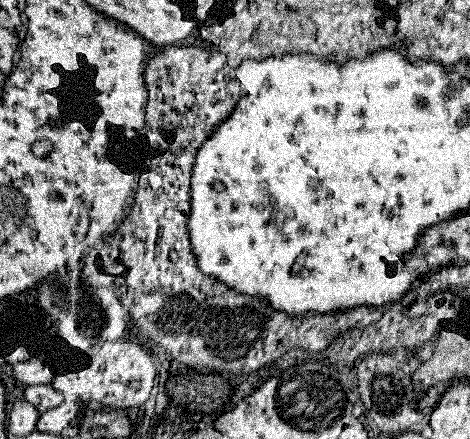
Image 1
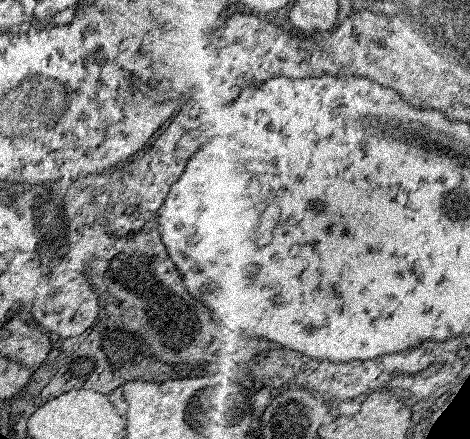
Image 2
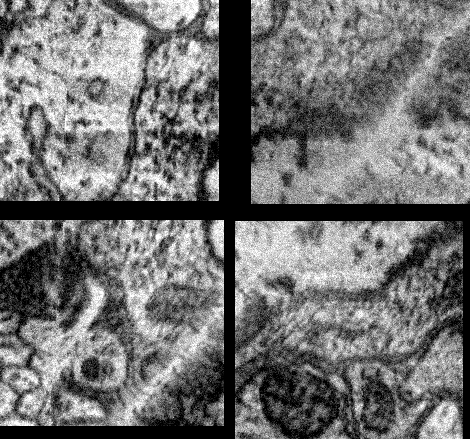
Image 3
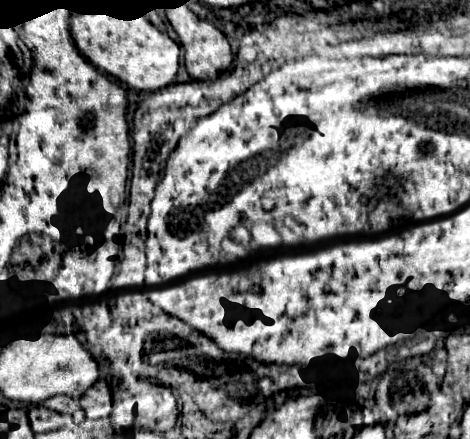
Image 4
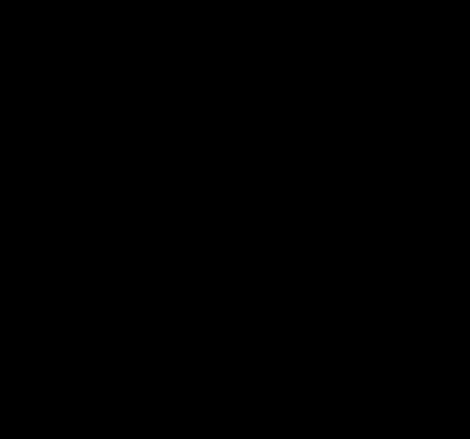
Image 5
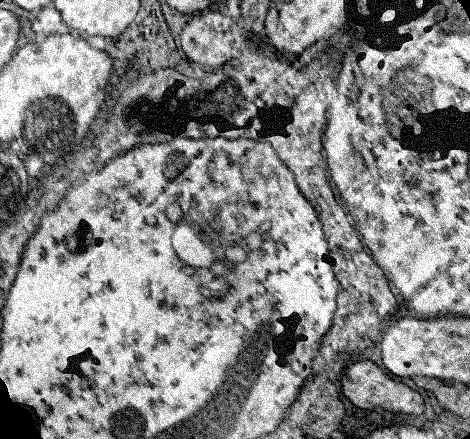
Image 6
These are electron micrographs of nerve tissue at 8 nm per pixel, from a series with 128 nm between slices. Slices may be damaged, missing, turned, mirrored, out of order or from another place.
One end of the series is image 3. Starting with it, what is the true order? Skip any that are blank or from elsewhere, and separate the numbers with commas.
3, 1, 2, 6, 4

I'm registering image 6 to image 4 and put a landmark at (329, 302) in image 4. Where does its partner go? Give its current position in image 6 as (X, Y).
(103, 220)

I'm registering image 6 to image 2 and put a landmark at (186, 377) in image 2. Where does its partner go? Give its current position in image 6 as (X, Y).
(103, 110)

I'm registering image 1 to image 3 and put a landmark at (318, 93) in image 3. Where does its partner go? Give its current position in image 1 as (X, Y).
(275, 74)

